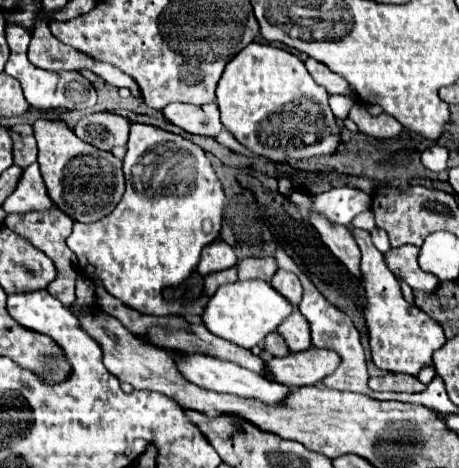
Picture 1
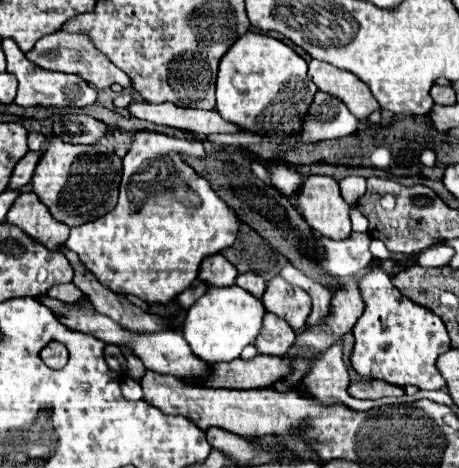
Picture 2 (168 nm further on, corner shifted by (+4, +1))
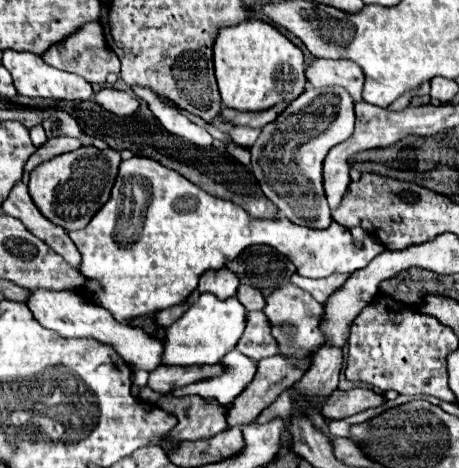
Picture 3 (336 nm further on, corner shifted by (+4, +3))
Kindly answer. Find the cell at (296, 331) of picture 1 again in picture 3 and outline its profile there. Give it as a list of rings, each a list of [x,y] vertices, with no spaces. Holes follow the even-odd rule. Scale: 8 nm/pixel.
[[[248,312],[246,332],[240,338],[236,350],[240,350],[242,354],[256,362],[278,354],[278,344],[276,338],[272,336],[272,324],[270,320],[266,320],[264,312]]]

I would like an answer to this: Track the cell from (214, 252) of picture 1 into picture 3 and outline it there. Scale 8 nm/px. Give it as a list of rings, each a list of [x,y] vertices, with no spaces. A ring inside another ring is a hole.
[[[228,268],[206,270],[200,276],[198,292],[212,292],[220,300],[226,300],[226,298],[234,296],[236,290],[238,290],[238,276],[232,270],[228,270]]]

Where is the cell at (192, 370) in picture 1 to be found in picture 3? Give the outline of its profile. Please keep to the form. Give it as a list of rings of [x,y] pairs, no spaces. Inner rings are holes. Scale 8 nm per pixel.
[[[34,290],[30,300],[26,302],[32,310],[34,318],[54,332],[58,332],[64,338],[94,338],[102,344],[112,346],[130,368],[140,368],[146,372],[152,372],[152,368],[162,366],[162,354],[164,354],[164,342],[150,336],[138,326],[118,322],[106,308],[100,308],[98,304],[86,302],[84,296],[72,294],[68,290],[64,292],[52,292],[52,290]]]

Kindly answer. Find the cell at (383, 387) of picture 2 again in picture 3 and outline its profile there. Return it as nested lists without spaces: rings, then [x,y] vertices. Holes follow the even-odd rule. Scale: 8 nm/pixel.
[[[352,388],[352,390],[334,390],[330,398],[322,406],[324,418],[346,418],[366,408],[380,406],[384,396],[380,392],[368,388]]]

